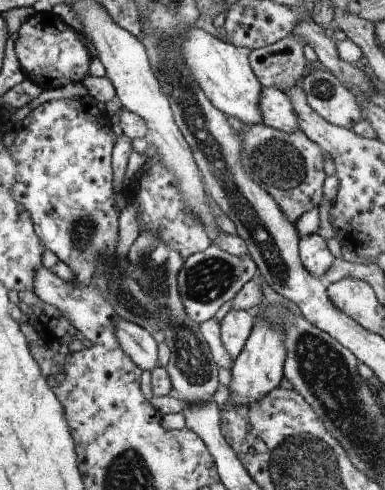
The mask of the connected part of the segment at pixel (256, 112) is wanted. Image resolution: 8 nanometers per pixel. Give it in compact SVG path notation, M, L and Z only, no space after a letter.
M198 25L187 33L183 41L184 62L192 72L192 78L199 83L204 94L226 116L233 116L246 126L263 123L261 100L263 86L251 68L251 51L234 46L216 33L208 33L203 25Z

